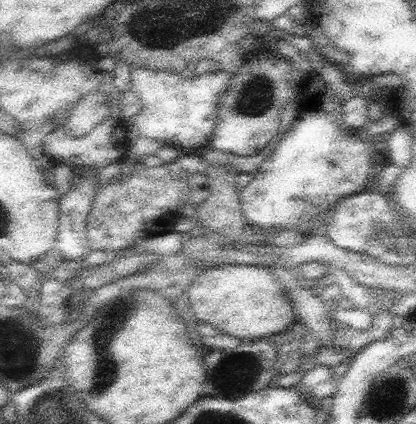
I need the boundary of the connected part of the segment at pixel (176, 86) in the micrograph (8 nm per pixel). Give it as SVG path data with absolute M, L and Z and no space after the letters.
M132 67L131 89L141 97L143 109L133 116L143 137L165 139L173 146L198 148L212 140L219 119L219 106L232 75L222 69L213 73L183 78L180 73L153 71L150 67Z

